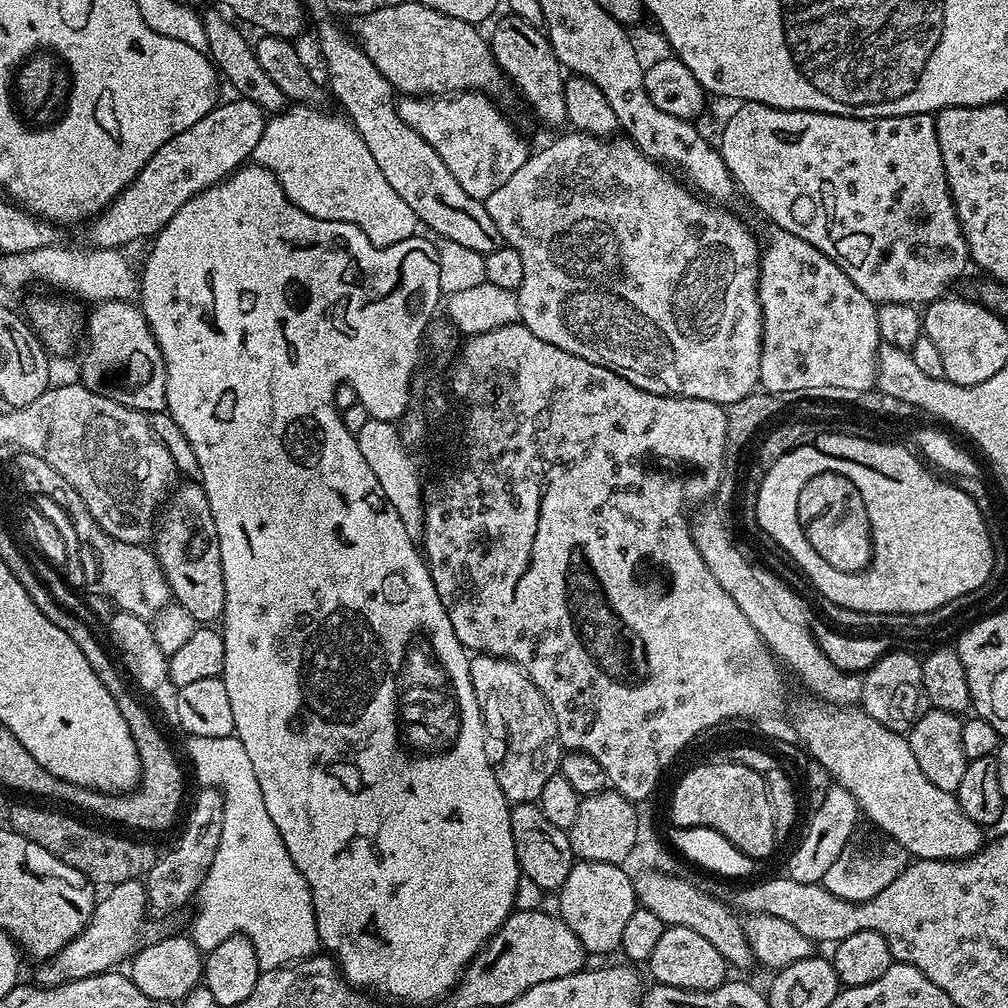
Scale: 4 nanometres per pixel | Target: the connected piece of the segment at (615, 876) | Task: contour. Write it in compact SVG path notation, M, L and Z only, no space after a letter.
M576 860L566 882L558 889L560 909L558 915L564 925L582 942L585 953L616 952L622 942L622 929L630 919L630 914L638 907L636 886L633 877L624 873L619 864Z

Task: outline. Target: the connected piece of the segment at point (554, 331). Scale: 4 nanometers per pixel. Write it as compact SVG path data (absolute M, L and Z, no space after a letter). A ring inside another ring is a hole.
M568 130L565 136L546 145L541 152L533 151L528 161L508 181L488 196L488 212L501 232L503 243L518 250L522 270L528 268L528 280L522 280L516 292L516 300L520 304L519 323L538 334L542 342L550 342L570 354L578 354L578 358L586 358L586 362L606 366L614 370L614 374L626 378L626 382L647 392L659 396L698 398L721 406L738 402L757 391L760 383L760 339L764 333L764 317L758 298L761 245L756 245L751 230L734 213L727 212L719 203L701 198L687 183L679 184L667 167L651 160L630 139L612 139L616 138ZM568 304L580 304L580 312L576 312L576 308L568 308Z

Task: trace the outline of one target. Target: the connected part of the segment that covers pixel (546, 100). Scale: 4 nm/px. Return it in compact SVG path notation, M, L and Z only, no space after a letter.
M511 14L502 16L491 25L493 26L492 36L490 32L492 57L499 64L501 71L506 73L507 77L509 74L521 88L525 98L532 107L536 108L537 116L544 123L563 125L568 119L564 97L566 76L560 63L556 61L556 55L547 35L537 25L526 22L522 18Z

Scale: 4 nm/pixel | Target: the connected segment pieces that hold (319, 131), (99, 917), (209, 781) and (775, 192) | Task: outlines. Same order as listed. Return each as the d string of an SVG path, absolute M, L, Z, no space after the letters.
M296 102L275 113L265 123L262 138L254 153L255 163L271 170L284 188L284 193L296 206L314 218L330 222L350 222L370 238L370 242L379 248L394 246L394 242L406 242L406 238L417 235L418 221L410 206L402 200L401 195L386 182L381 167L370 154L366 142L343 115L331 116L323 112L323 107L313 106L307 102Z
M127 880L121 884L111 885L105 892L108 893L106 893L104 897L101 895L99 899L97 899L96 909L92 911L92 917L88 925L62 950L55 952L51 960L43 961L43 963L37 967L40 968L36 972L35 983L37 985L45 988L53 988L59 984L65 984L70 980L90 978L103 972L111 972L117 966L120 966L120 963L122 963L124 959L125 963L129 958L136 955L138 945L141 943L140 931L144 928L144 915L147 914L148 908L150 909L147 887L145 887L140 880Z
M188 736L188 756L192 759L192 764L196 767L196 776L204 786L219 788L224 796L224 817L222 818L222 838L218 838L218 850L214 854L214 862L210 862L210 870L206 874L204 883L200 886L198 893L198 901L200 905L196 908L196 917L192 920L192 932L190 938L194 941L201 953L207 954L210 950L214 950L214 946L218 946L218 942L222 942L230 936L237 934L250 938L250 942L256 951L256 957L260 963L261 969L281 968L286 964L294 964L298 960L304 960L307 956L317 955L318 949L321 947L320 935L318 934L318 926L316 925L316 911L314 910L314 902L310 894L310 886L306 882L306 878L302 878L302 870L298 870L298 866L294 866L294 858L290 858L290 850L286 850L286 842L282 842L282 834L278 834L278 826L274 826L274 818L270 818L270 814L266 811L266 801L262 798L262 789L258 787L258 778L254 778L254 765L250 763L250 757L246 754L246 746L242 746L242 742L235 736L223 736L222 738L202 738L201 736Z
M756 100L741 103L740 108L724 124L720 132L720 144L718 151L728 173L732 177L735 187L748 195L748 200L764 216L769 216L780 232L789 232L802 242L810 242L810 246L817 248L826 258L830 258L838 267L848 275L850 282L866 294L877 305L890 302L902 302L927 306L934 300L939 300L945 295L948 283L955 276L964 272L964 267L969 267L970 257L968 244L964 241L964 235L960 229L960 223L956 217L956 207L952 201L952 195L948 193L946 182L946 170L942 166L942 150L938 146L938 134L936 133L936 121L931 115L923 116L879 116L877 120L863 120L861 116L835 116L829 112L795 112L789 108L771 108L760 104Z

